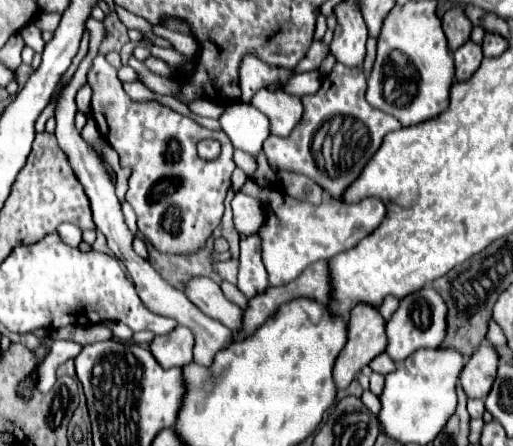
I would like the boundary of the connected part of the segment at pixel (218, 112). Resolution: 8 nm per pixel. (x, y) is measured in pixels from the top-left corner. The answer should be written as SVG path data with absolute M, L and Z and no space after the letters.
M208 100L195 101L188 107L195 114L207 115L207 117L214 117L216 120L220 118L225 110L224 105L220 105L220 103L214 103L213 101L210 102Z

